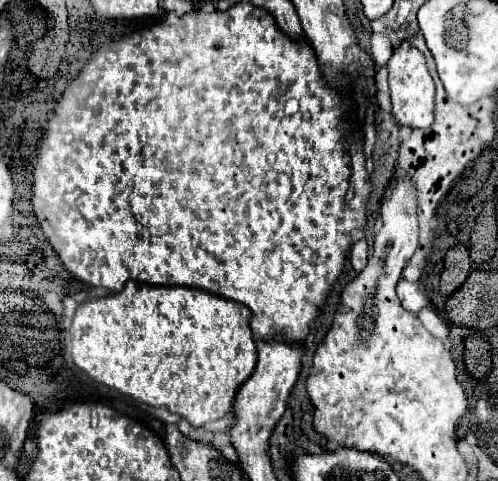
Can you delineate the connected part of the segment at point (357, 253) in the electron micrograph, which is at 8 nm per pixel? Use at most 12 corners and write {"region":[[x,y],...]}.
{"region":[[366,239],[352,245],[350,261],[358,273],[368,263]]}

